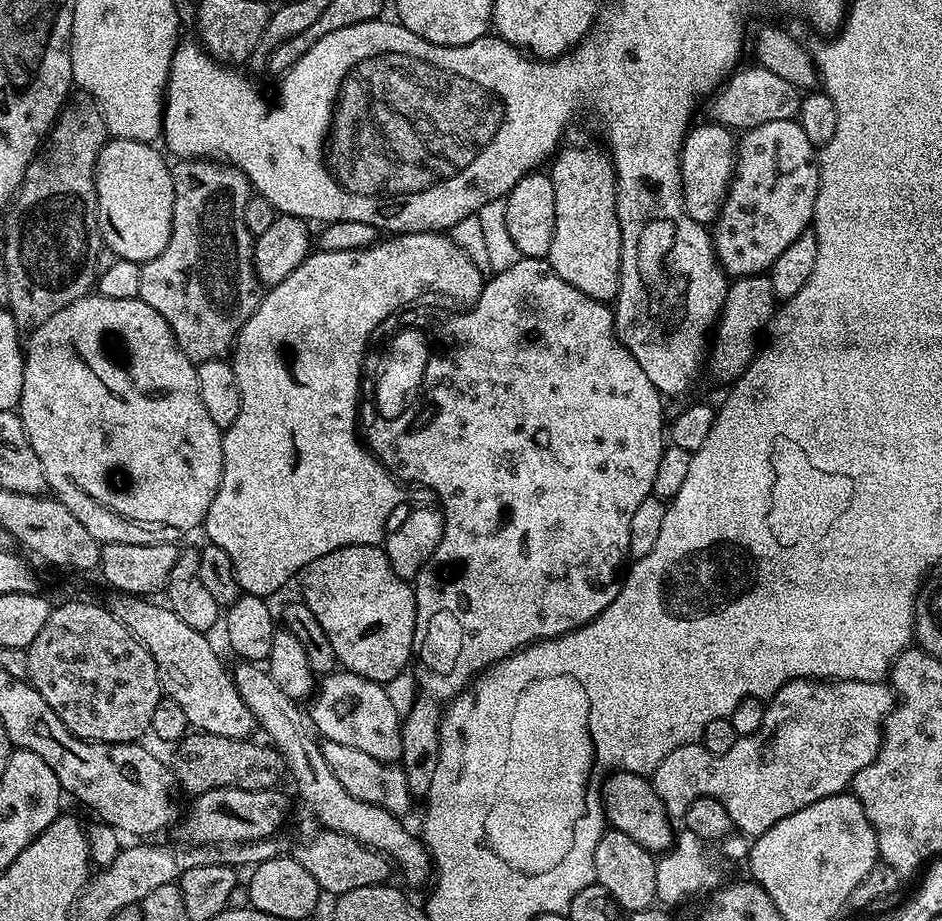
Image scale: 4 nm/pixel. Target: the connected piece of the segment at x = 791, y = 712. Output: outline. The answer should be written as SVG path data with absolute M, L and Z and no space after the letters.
M811 678L791 680L783 684L767 701L764 717L762 718L762 726L754 735L739 737L734 742L734 746L730 746L730 750L726 750L726 754L710 754L710 750L706 750L703 744L699 742L678 746L678 750L670 750L670 754L666 754L666 758L659 760L656 767L651 769L650 779L658 798L662 798L662 806L666 806L666 814L668 816L683 818L690 806L690 802L694 802L703 796L714 798L718 802L722 802L722 806L726 806L726 814L730 814L732 827L737 833L745 832L748 838L755 838L762 835L764 831L770 830L776 822L782 821L782 818L786 818L787 815L794 814L795 811L802 810L804 807L810 806L811 803L818 802L819 799L830 798L831 795L843 793L851 785L852 779L858 774L858 770L862 770L866 766L870 766L870 762L874 762L874 758L880 749L880 737L884 734L884 722L888 719L888 715L892 713L897 703L898 697L896 693L884 682L874 680L826 681Z

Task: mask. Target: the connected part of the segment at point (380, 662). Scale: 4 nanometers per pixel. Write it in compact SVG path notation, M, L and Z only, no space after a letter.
M355 544L334 550L322 558L314 558L314 562L304 568L303 580L303 603L308 605L314 618L318 618L318 626L326 630L326 638L330 638L330 646L334 646L337 661L347 671L387 685L389 680L409 667L414 656L414 645L418 640L416 594L409 581L394 574L383 547L375 544Z

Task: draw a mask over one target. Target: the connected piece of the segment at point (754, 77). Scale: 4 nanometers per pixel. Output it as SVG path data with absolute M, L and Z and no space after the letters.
M737 67L716 89L714 93L714 99L716 99L715 123L723 124L724 127L733 130L747 130L754 126L762 126L762 122L797 119L802 99L801 89L786 82L786 78L778 78L778 74L770 74L770 70L765 68L744 67Z

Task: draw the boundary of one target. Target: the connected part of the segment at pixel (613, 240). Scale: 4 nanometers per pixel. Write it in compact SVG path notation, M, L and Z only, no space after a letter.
M572 144L569 148L564 146L555 153L554 159L551 161L550 175L552 177L552 185L554 186L554 218L556 221L554 222L554 238L550 242L550 250L546 257L548 265L555 270L558 274L558 278L562 278L562 282L570 282L570 286L582 290L582 294L586 294L595 300L605 302L615 301L618 290L620 289L620 251L622 250L622 234L620 233L620 223L618 222L618 214L616 213L616 171L612 165L611 156L608 155L603 147L595 148L592 144Z

